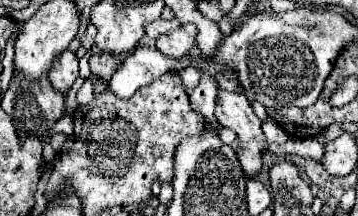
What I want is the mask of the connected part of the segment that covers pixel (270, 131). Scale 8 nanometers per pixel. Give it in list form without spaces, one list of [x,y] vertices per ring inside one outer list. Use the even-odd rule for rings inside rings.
[[[267,118],[262,123],[262,130],[269,144],[283,144],[290,139],[290,135],[285,131],[285,129],[280,125],[277,125],[272,118]]]

